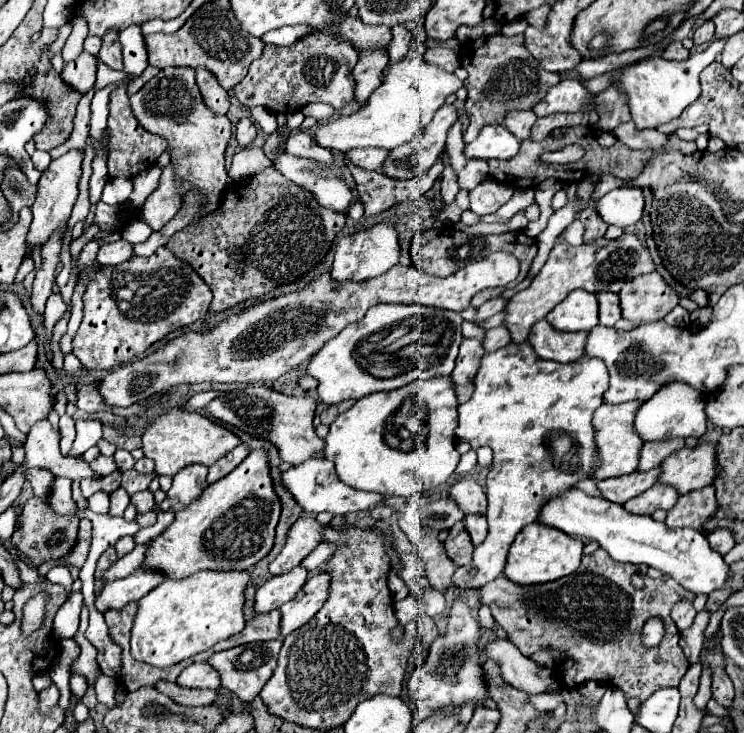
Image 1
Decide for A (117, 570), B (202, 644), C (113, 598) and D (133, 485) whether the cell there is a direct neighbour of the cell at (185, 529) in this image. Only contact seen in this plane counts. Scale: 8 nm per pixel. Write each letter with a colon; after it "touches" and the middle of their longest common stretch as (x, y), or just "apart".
A: touches (144, 555)
B: touches (206, 570)
C: touches (153, 570)
D: apart

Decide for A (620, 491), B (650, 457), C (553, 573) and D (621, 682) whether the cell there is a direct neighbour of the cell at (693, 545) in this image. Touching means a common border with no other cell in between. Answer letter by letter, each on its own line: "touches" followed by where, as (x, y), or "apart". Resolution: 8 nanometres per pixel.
A: touches (611, 501)
B: apart
C: touches (560, 531)
D: touches (616, 560)

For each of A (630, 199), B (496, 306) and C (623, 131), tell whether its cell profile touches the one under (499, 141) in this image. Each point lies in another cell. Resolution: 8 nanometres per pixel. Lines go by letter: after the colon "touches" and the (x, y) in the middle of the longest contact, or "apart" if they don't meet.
A: apart
B: apart
C: apart

